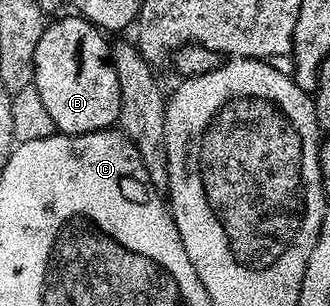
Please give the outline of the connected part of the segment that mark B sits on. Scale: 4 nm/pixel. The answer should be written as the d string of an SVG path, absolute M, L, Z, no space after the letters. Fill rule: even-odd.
M71 16L72 18L57 17L57 22L49 21L42 32L42 40L38 40L38 48L34 52L34 85L38 96L42 96L46 109L50 112L50 116L54 120L57 131L62 134L85 134L86 132L94 132L95 130L106 130L115 127L120 120L120 93L118 92L118 76L112 67L112 59L110 57L109 39L102 33L100 27L95 26L87 18L79 16Z

